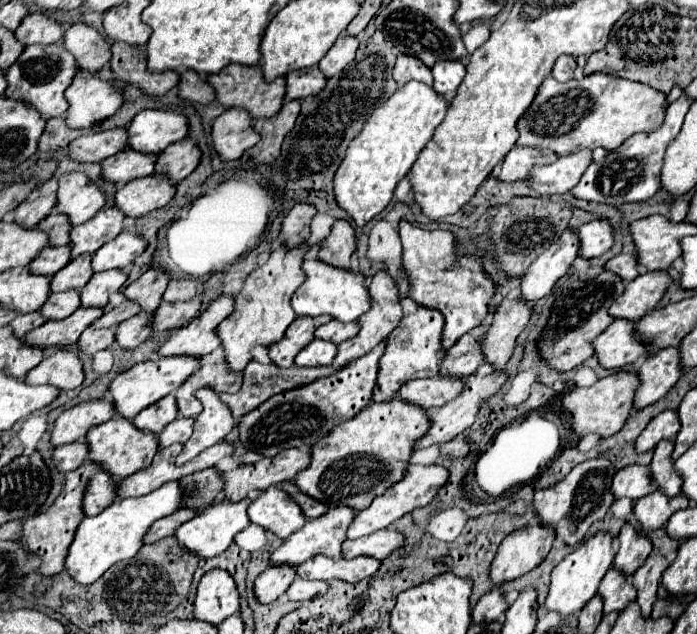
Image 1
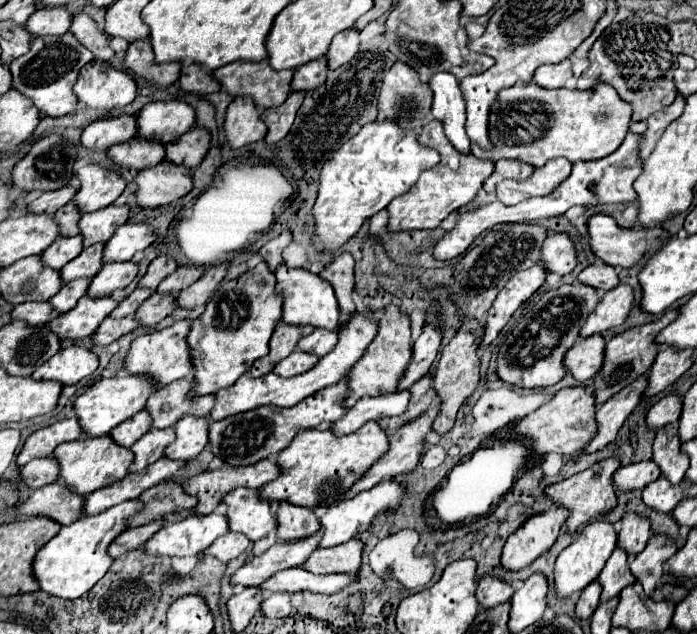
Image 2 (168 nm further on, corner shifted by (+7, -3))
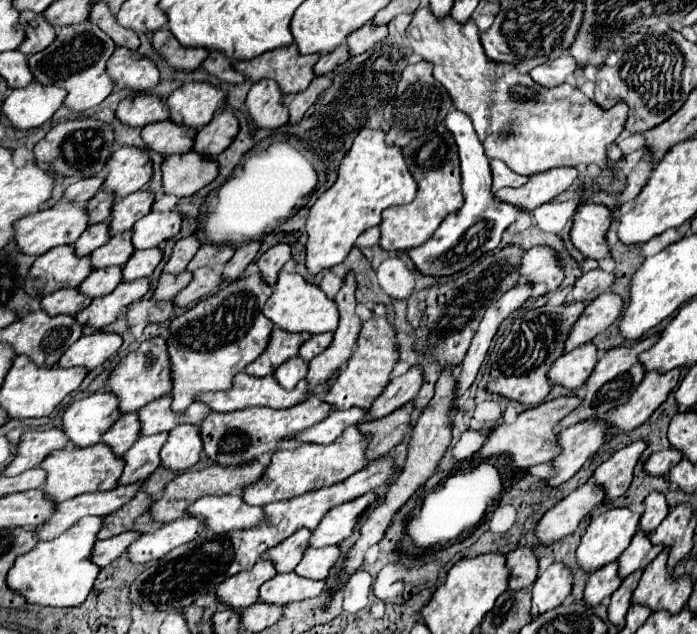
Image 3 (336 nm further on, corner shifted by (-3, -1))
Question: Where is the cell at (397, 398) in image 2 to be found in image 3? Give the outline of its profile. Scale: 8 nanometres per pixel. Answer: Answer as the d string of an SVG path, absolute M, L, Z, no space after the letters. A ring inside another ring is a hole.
M360 408L336 410L336 414L330 414L326 420L318 422L316 426L310 426L308 430L296 434L292 440L316 442L316 444L330 444L330 442L334 442L348 426L360 424L366 416L368 416L368 410L360 410Z

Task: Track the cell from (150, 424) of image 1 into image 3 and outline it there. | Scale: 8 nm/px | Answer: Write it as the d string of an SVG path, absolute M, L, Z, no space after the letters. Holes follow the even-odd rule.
M132 412L120 416L118 422L102 436L102 442L108 444L116 456L124 456L138 436L140 436L140 418L136 418L136 412Z

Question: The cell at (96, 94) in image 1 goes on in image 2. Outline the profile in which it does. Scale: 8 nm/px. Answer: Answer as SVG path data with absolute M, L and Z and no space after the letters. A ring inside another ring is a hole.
M96 60L82 68L74 92L84 106L120 110L136 98L136 82L128 72Z

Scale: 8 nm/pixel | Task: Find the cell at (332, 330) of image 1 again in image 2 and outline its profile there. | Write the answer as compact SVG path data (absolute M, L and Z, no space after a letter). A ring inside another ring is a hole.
M314 330L312 334L304 336L300 342L298 342L298 348L302 352L308 352L308 354L314 354L314 356L324 356L328 354L334 344L338 342L338 334L336 332L330 332L330 330Z

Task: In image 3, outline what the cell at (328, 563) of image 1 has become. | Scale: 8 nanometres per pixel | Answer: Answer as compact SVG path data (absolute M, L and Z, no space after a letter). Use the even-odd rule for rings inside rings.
M296 572L276 574L260 586L260 600L270 604L290 604L318 596L326 588L324 580L300 578Z

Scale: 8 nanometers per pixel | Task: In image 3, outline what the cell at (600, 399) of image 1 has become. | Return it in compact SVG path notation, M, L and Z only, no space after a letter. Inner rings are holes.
M560 396L556 400L542 402L542 404L534 406L530 410L518 414L516 422L496 426L490 432L486 444L480 448L478 456L480 458L488 458L488 456L494 456L494 454L510 454L512 466L516 466L516 468L530 468L534 464L540 464L540 462L546 462L546 460L554 460L556 454L560 454L558 434L554 432L554 428L560 424L560 420L564 416L568 416L578 406L580 406L580 398L578 396Z

